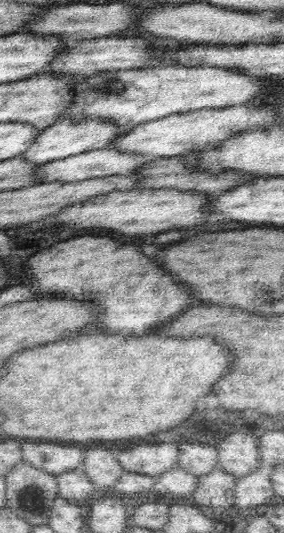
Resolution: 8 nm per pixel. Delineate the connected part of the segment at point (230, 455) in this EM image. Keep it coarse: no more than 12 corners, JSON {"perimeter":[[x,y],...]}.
{"perimeter":[[255,435],[222,437],[217,465],[235,478],[259,465]]}

